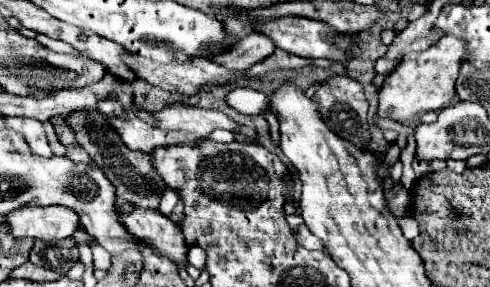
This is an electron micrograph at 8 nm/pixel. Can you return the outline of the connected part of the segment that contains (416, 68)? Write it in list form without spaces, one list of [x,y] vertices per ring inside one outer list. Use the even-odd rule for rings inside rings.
[[[446,34],[424,52],[406,52],[400,64],[392,70],[392,74],[386,76],[384,86],[380,88],[378,116],[404,122],[408,118],[414,118],[418,112],[428,112],[428,110],[438,112],[440,108],[450,104],[452,98],[456,96],[454,84],[464,60],[464,52],[466,52],[466,42],[452,34]]]

